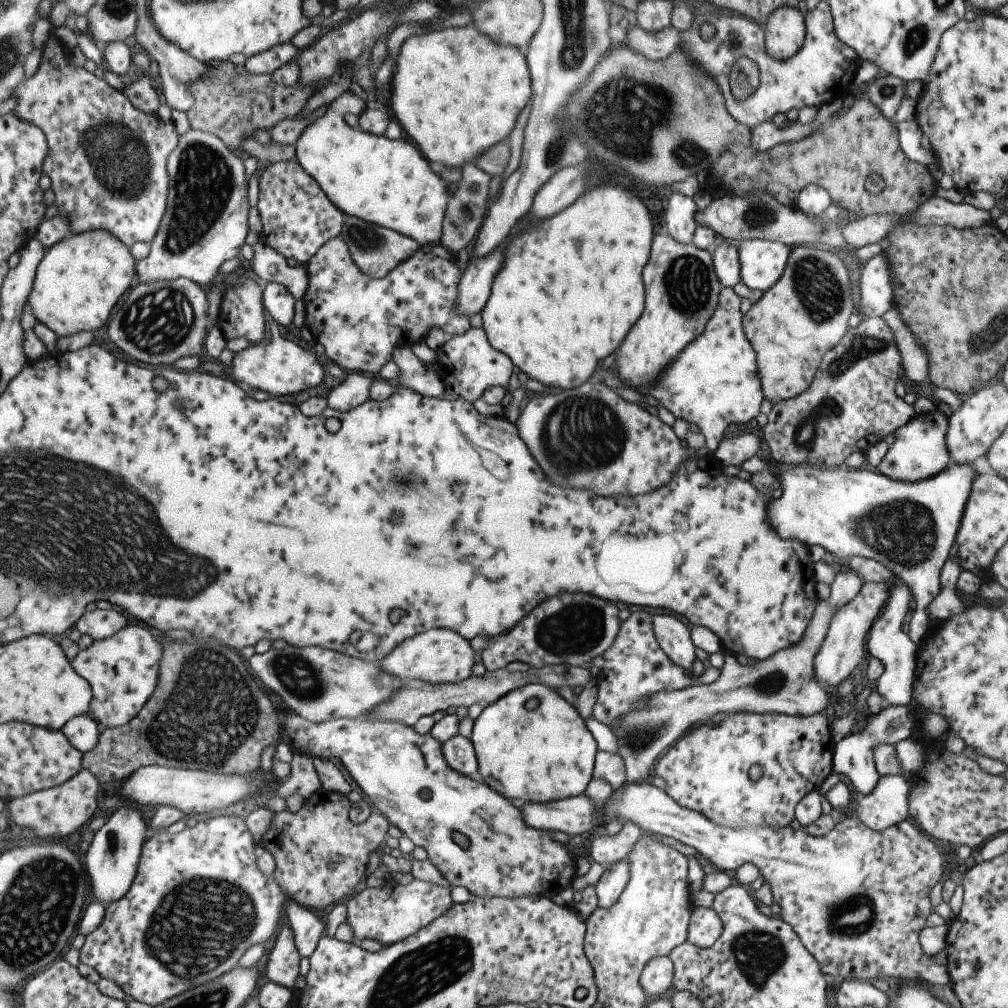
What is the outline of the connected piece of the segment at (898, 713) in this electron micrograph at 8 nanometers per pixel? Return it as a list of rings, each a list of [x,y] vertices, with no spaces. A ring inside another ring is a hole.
[[[885,704],[881,706],[881,712],[869,714],[866,717],[861,731],[849,732],[838,742],[834,743],[832,750],[832,772],[847,776],[853,790],[860,794],[869,794],[879,780],[875,764],[873,762],[873,748],[877,744],[895,744],[899,740],[905,740],[912,736],[914,726],[914,710],[911,704]]]

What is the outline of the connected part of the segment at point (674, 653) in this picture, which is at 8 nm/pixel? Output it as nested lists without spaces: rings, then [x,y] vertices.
[[[669,614],[651,616],[653,636],[665,656],[681,670],[691,671],[695,654],[689,628]]]

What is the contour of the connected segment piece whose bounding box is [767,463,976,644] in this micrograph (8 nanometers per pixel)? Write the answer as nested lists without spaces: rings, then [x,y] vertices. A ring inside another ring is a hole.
[[[952,463],[943,472],[913,484],[895,482],[866,465],[858,469],[849,469],[844,465],[801,465],[777,470],[771,467],[770,470],[775,477],[775,486],[781,489],[778,498],[767,498],[767,526],[771,526],[771,532],[775,532],[781,540],[795,540],[808,547],[821,546],[825,552],[837,558],[865,557],[886,566],[893,578],[905,584],[911,592],[916,607],[905,633],[913,643],[921,641],[929,623],[925,608],[933,597],[939,594],[939,574],[949,556],[951,544],[959,528],[959,518],[963,514],[963,506],[975,480],[975,470],[971,465]]]

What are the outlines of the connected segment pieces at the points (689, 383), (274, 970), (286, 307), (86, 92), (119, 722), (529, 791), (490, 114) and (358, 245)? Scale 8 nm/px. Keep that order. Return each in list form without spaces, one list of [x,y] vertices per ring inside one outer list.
[[[721,286],[715,310],[703,332],[679,352],[653,386],[631,388],[641,400],[650,396],[676,419],[695,424],[710,452],[717,448],[729,424],[745,424],[753,420],[759,414],[759,404],[763,400],[755,353],[741,326],[739,301],[732,287]]]
[[[284,924],[273,942],[273,947],[269,950],[265,964],[265,976],[269,981],[292,990],[293,982],[297,980],[299,974],[299,959],[289,924]]]
[[[268,282],[262,287],[261,302],[274,325],[288,326],[293,318],[295,300],[289,296],[285,286]]]
[[[53,30],[52,35],[47,36],[47,40],[45,39],[41,51],[40,61],[35,72],[29,78],[23,77],[21,82],[15,86],[15,90],[11,92],[11,98],[15,98],[15,108],[12,108],[11,111],[17,118],[23,118],[23,122],[35,124],[44,134],[47,152],[45,153],[45,158],[43,158],[40,172],[50,180],[50,188],[55,197],[54,203],[57,206],[59,216],[67,216],[69,230],[74,234],[87,232],[87,230],[105,230],[105,232],[117,238],[119,242],[123,242],[128,249],[135,242],[150,243],[153,236],[155,236],[165,210],[168,186],[166,158],[178,143],[178,135],[175,133],[173,124],[171,124],[170,120],[163,122],[156,114],[151,114],[151,116],[143,114],[121,92],[107,85],[101,78],[96,78],[92,73],[85,71],[83,67],[73,66],[68,57],[69,51],[65,50],[65,46],[59,44],[59,40],[55,38]]]
[[[133,624],[123,626],[121,630],[103,639],[92,640],[91,644],[83,650],[78,650],[75,658],[70,660],[71,668],[83,680],[87,681],[91,689],[91,702],[87,714],[101,728],[120,727],[141,710],[141,706],[147,702],[147,698],[153,694],[159,680],[159,658],[161,658],[161,644],[143,626]]]
[[[529,683],[491,704],[483,705],[474,719],[469,740],[477,761],[477,772],[491,790],[512,803],[543,804],[581,795],[591,778],[596,753],[595,740],[585,727],[582,718],[553,688],[545,684]]]
[[[473,24],[433,29],[427,34],[409,36],[401,43],[389,80],[390,108],[400,128],[429,162],[461,168],[511,132],[517,114],[532,94],[531,82],[519,48],[497,44]]]
[[[344,215],[339,236],[343,239],[355,266],[358,266],[358,269],[369,278],[385,276],[399,262],[407,260],[420,247],[408,236],[351,215]]]

